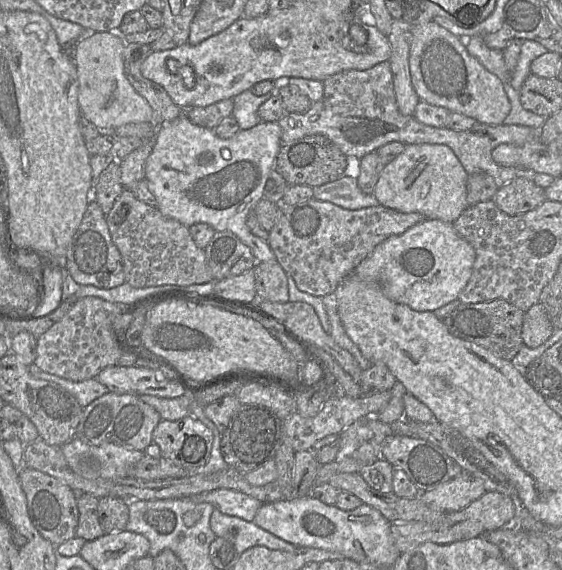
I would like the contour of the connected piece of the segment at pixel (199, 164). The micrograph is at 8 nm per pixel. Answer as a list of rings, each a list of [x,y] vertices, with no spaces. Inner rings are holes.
[[[182,114],[176,119],[163,122],[156,130],[156,134],[153,139],[152,151],[145,164],[145,179],[148,181],[149,188],[156,198],[157,208],[164,216],[175,219],[187,227],[190,227],[196,223],[205,223],[213,227],[215,231],[229,231],[233,233],[251,249],[252,254],[254,255],[257,262],[276,260],[275,254],[270,248],[268,242],[265,242],[262,239],[254,236],[250,232],[246,224],[246,220],[249,213],[254,209],[257,203],[262,200],[266,181],[270,178],[274,178],[276,181],[278,181],[278,176],[274,168],[277,155],[282,145],[281,134],[282,130],[277,122],[262,121],[260,124],[250,129],[239,130],[232,138],[229,139],[221,139],[215,134],[213,130],[194,124],[190,121],[186,114]]]

